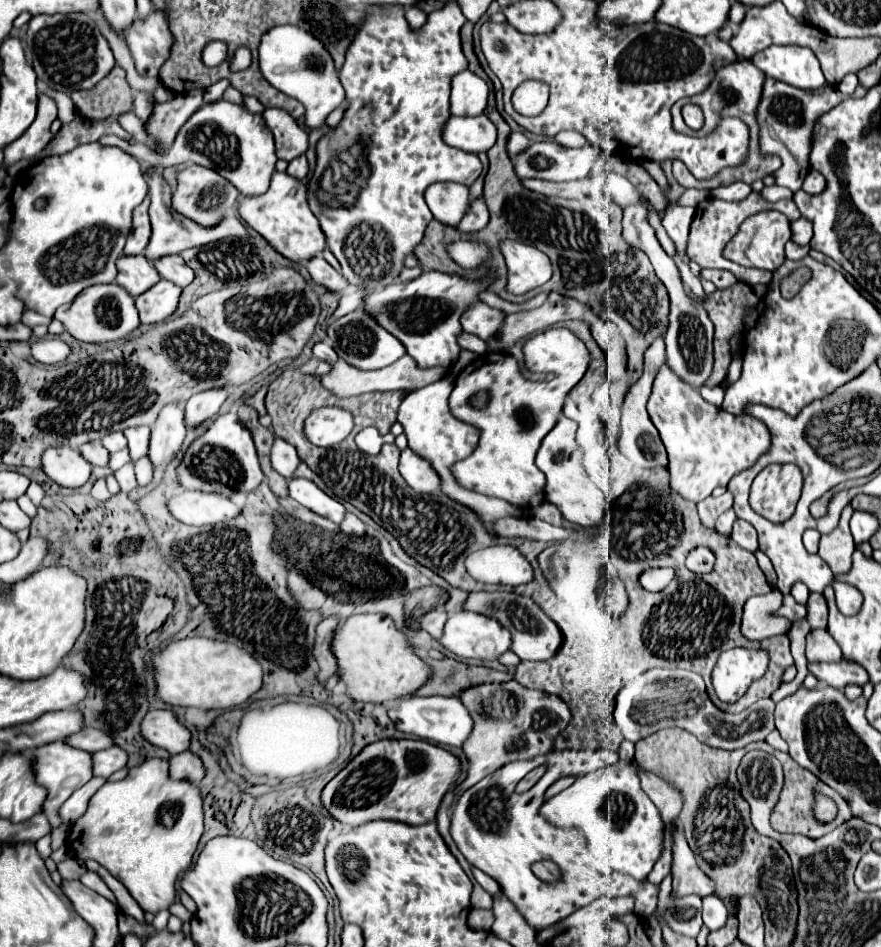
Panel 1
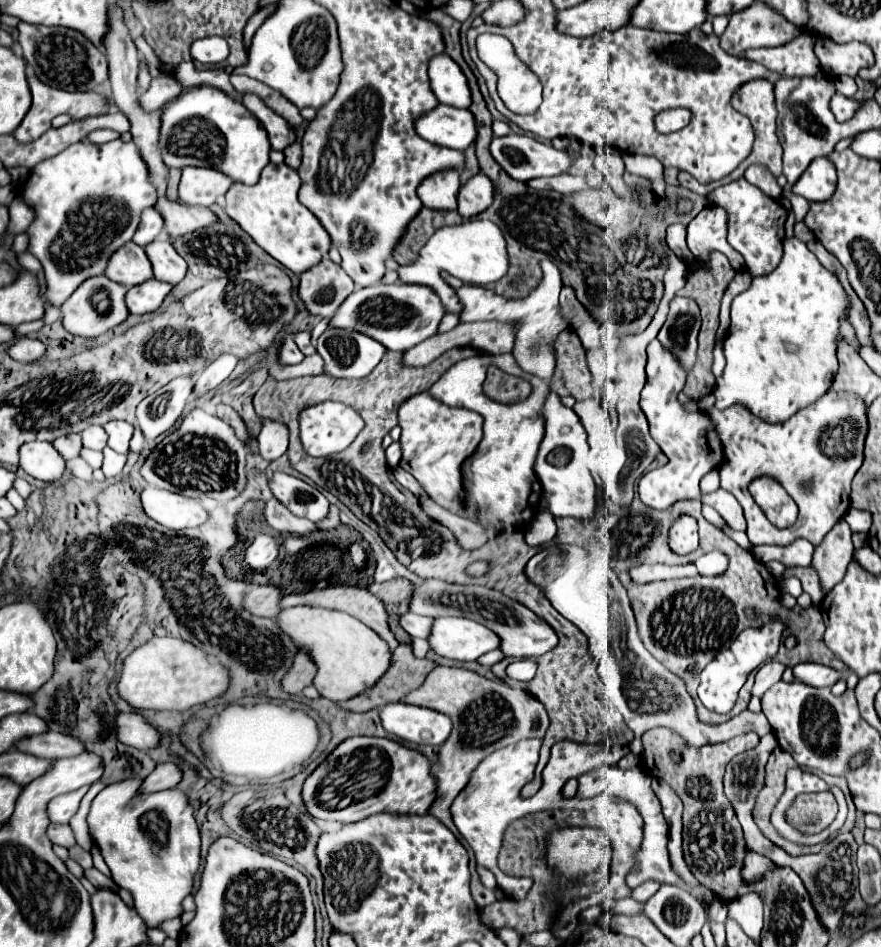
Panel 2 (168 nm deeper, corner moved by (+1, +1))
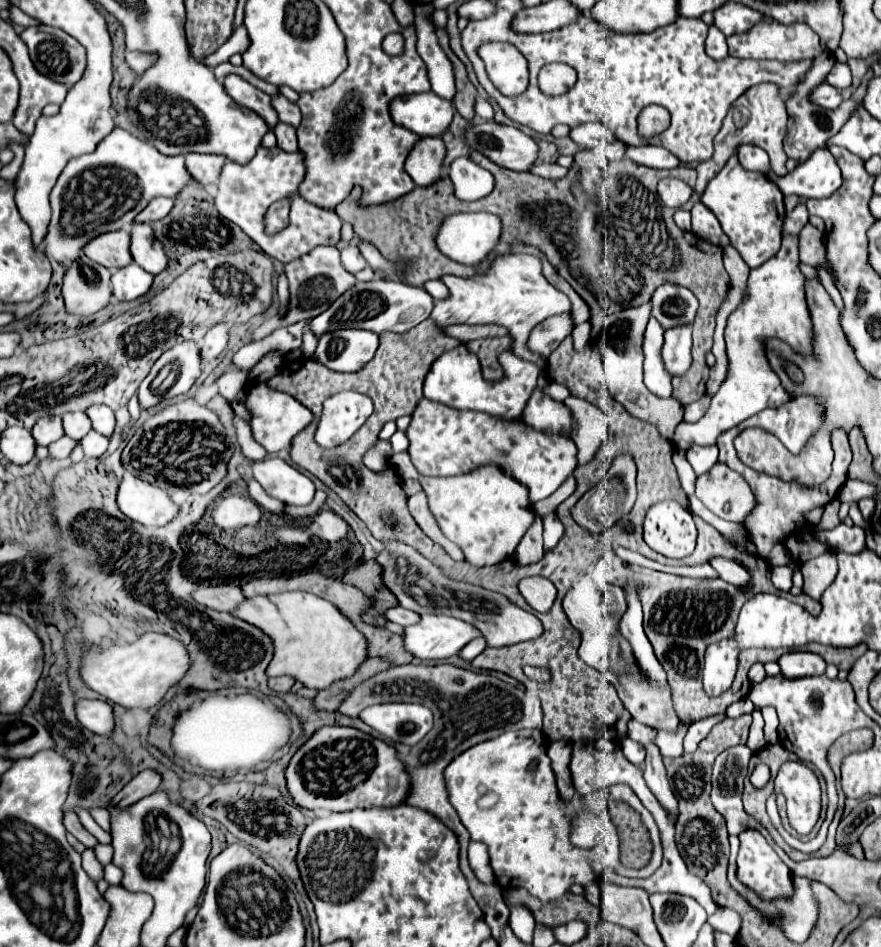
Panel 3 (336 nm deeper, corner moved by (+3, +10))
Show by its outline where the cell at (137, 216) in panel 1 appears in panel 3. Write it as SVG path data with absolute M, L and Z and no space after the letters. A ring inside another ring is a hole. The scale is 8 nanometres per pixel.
M153 198L151 204L135 218L135 222L143 224L143 222L155 222L161 220L169 214L169 210L173 208L173 200L171 198Z

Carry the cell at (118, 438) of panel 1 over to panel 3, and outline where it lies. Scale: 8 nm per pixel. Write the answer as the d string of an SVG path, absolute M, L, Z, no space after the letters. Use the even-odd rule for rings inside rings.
M85 412L63 414L63 426L65 426L65 434L69 438L77 438L77 440L81 440L87 432L93 430L91 420L89 420L89 416Z

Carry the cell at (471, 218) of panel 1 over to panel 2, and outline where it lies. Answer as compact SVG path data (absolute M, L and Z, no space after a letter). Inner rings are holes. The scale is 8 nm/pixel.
M477 173L475 177L467 179L467 183L461 185L457 195L457 211L461 217L469 219L473 215L479 215L483 209L487 209L493 203L493 183L487 175Z

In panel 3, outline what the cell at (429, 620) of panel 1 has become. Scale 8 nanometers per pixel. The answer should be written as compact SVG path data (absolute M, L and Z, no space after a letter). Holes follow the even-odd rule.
M391 608L387 610L387 620L396 624L401 624L401 626L409 626L409 624L417 624L417 620L421 620L421 616L413 610L407 610L407 608Z

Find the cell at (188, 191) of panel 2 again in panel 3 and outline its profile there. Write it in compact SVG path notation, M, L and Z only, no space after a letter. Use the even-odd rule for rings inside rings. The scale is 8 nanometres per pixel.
M187 154L185 156L185 166L199 186L215 184L217 176L221 176L223 164L225 164L225 156L213 156L213 154Z

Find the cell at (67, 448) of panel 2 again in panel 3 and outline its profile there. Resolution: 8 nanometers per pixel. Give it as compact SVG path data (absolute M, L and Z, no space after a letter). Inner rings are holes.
M61 416L41 418L41 420L33 426L31 434L33 434L33 438L37 440L37 444L45 444L45 446L49 446L49 444L57 442L57 440L65 434L63 424L61 424Z

